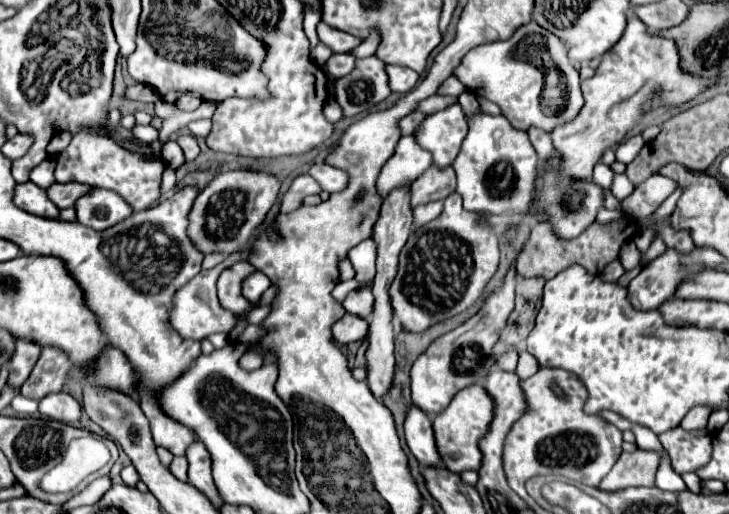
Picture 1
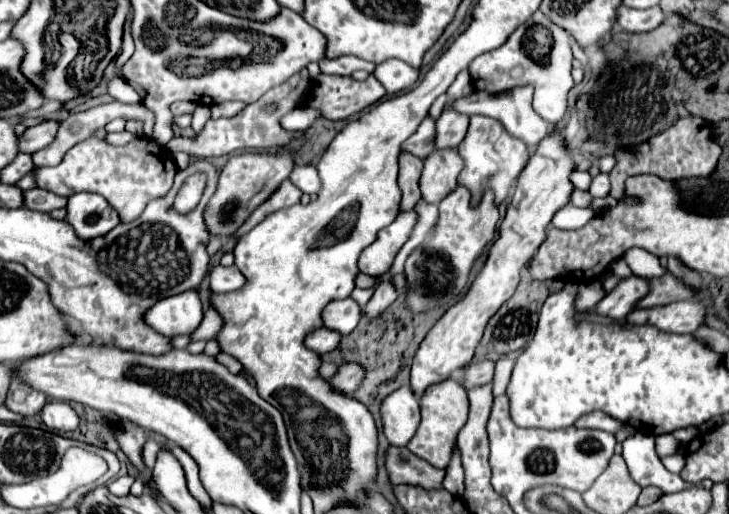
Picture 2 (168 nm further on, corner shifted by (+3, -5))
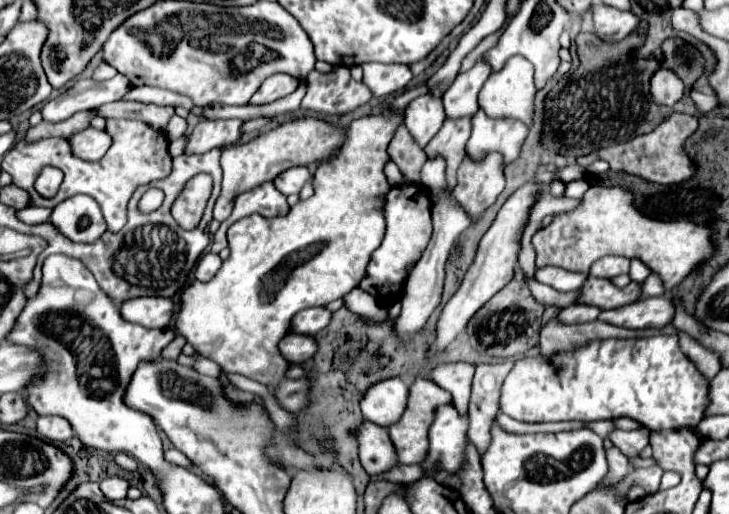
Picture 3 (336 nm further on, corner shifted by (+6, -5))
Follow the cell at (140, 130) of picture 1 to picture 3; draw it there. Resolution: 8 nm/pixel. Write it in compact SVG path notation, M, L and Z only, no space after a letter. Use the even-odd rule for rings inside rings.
M88 127L86 131L80 131L78 135L74 133L68 139L68 143L72 147L74 157L80 157L84 161L98 161L110 149L112 139L106 131L98 131L98 129Z

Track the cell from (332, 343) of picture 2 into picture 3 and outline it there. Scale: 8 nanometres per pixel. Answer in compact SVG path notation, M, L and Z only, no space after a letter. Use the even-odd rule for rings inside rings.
M290 333L278 343L278 351L292 365L306 363L310 359L310 355L314 355L314 341L312 341L312 337Z

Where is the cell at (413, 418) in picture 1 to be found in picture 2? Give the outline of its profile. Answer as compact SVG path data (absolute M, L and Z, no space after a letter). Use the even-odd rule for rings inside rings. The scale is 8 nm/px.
M401 387L381 405L383 431L391 445L407 447L421 423L421 407L409 387Z

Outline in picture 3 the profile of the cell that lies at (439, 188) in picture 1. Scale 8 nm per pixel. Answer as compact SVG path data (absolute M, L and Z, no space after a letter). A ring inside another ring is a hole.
M458 117L458 119L446 119L442 129L434 135L434 139L426 145L426 155L442 155L446 159L446 177L450 187L454 187L456 171L466 155L466 143L470 139L472 131L472 117Z

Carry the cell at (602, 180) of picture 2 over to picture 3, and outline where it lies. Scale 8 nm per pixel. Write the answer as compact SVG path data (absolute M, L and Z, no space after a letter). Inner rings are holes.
M578 179L578 181L570 181L570 183L566 183L566 191L564 191L564 195L566 195L566 197L574 197L574 199L580 199L580 197L584 195L586 187L590 187L586 179Z

